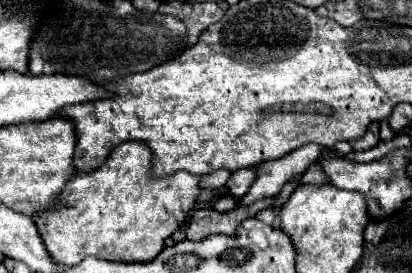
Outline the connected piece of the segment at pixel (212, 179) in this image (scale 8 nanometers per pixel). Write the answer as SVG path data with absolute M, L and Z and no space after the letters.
M216 170L216 172L208 174L208 176L204 176L200 186L202 188L220 188L220 186L224 186L228 182L228 178L230 178L228 170Z

